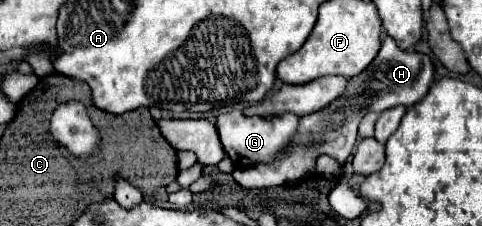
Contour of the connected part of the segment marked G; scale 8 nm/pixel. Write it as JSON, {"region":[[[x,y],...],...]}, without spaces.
{"region":[[[240,109],[230,113],[218,115],[216,121],[218,135],[226,155],[232,159],[234,167],[250,167],[258,163],[272,163],[284,151],[298,131],[298,117],[296,115],[280,115],[276,119],[260,119],[260,117],[246,117]]]}

